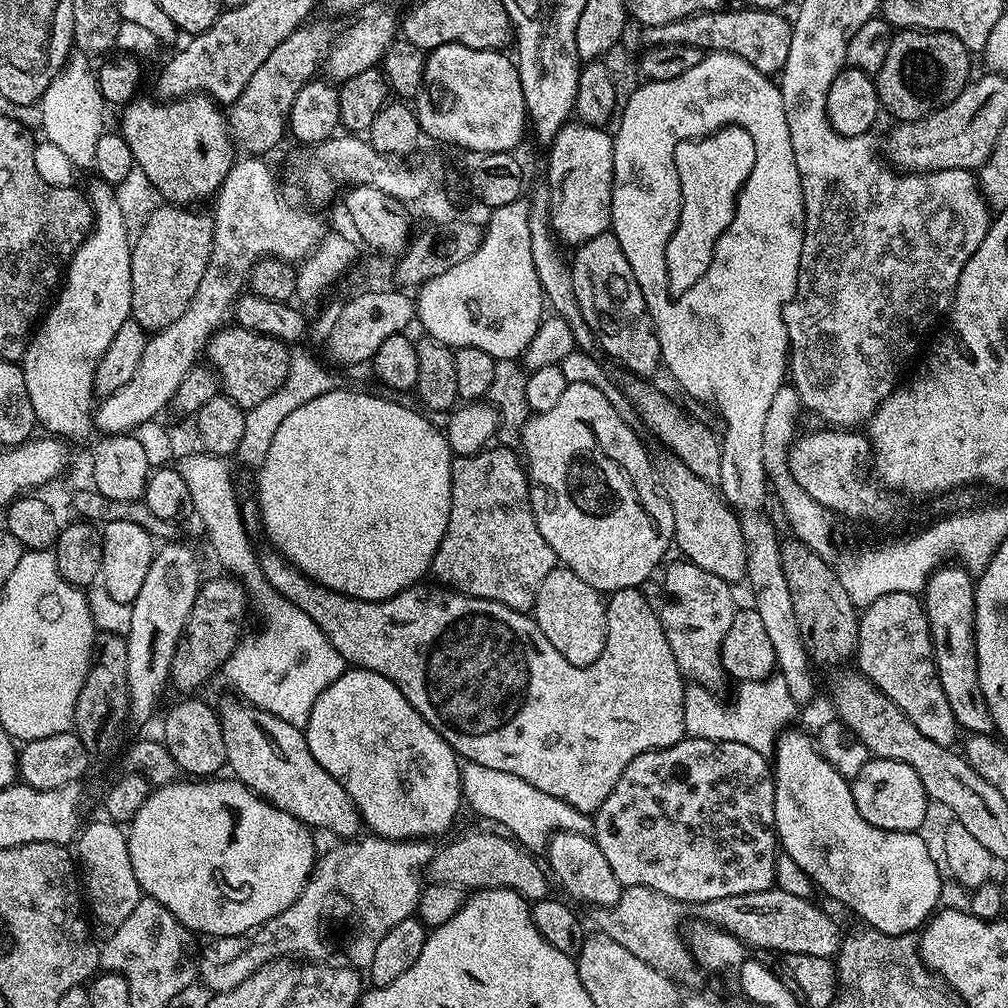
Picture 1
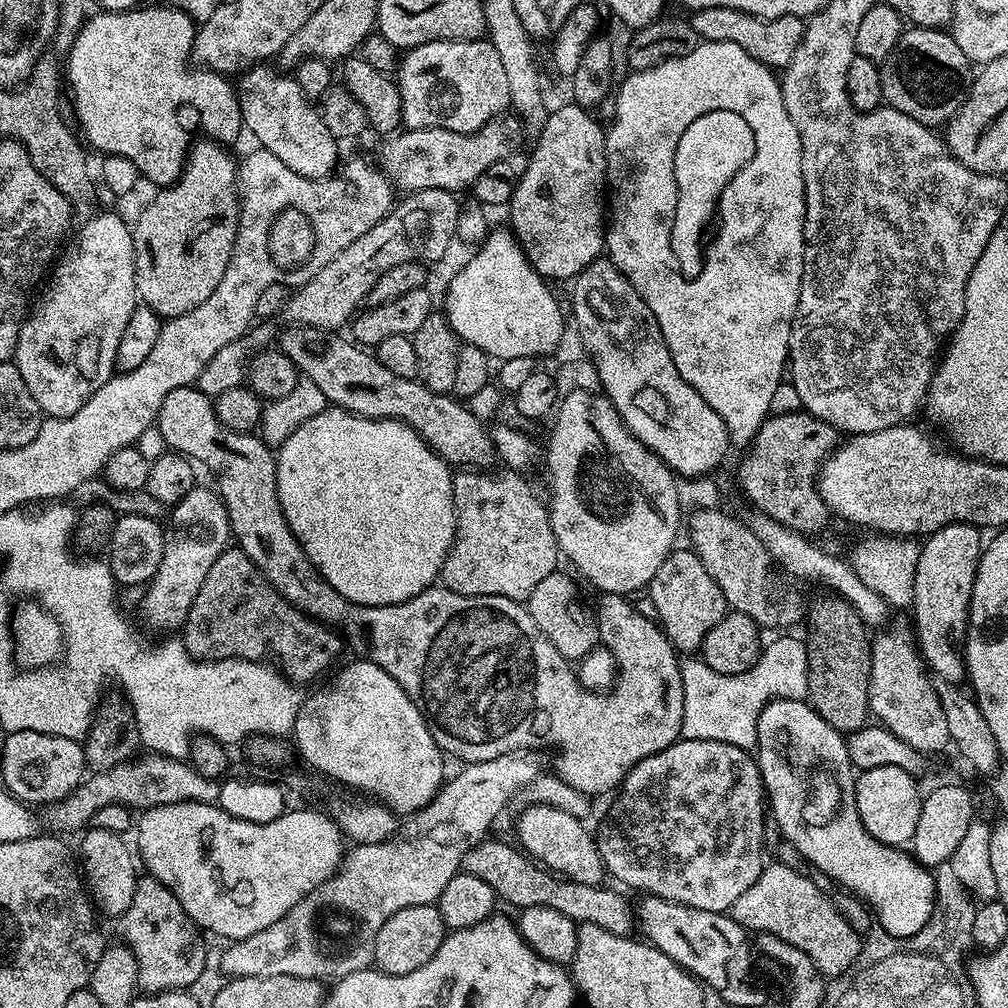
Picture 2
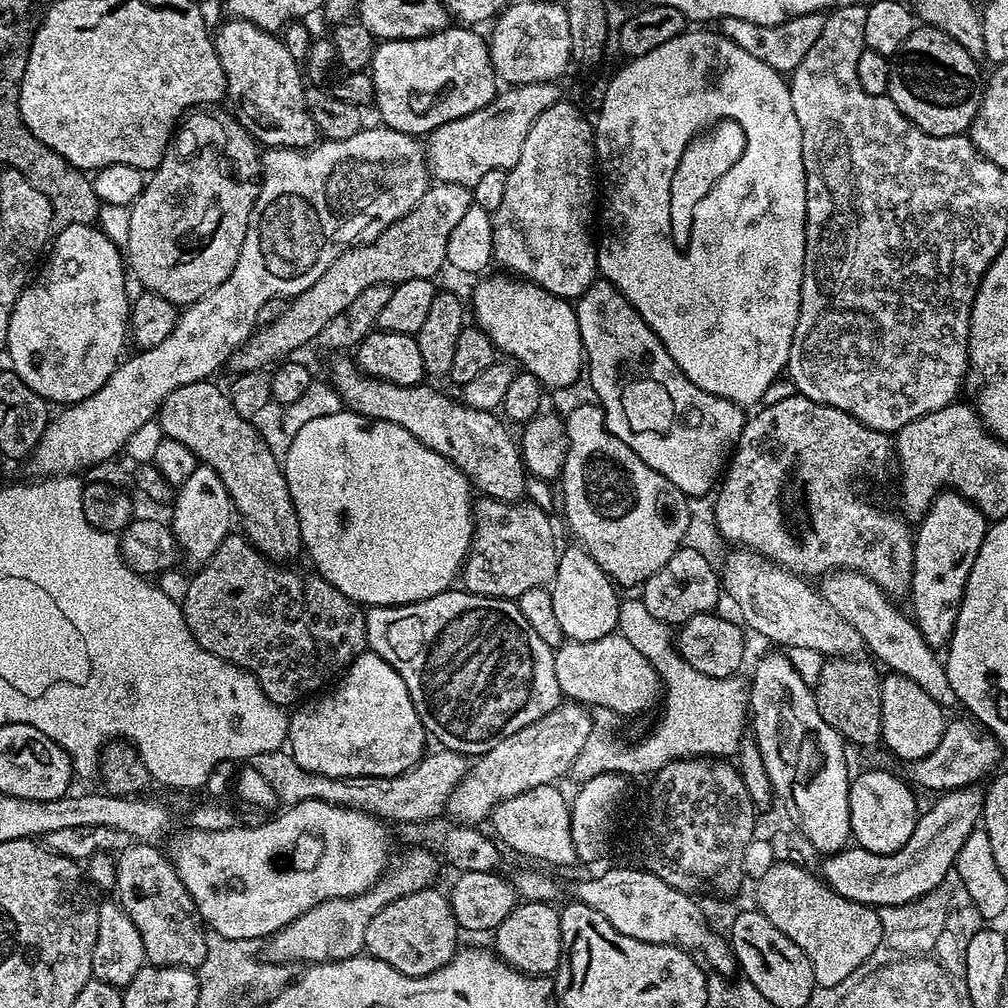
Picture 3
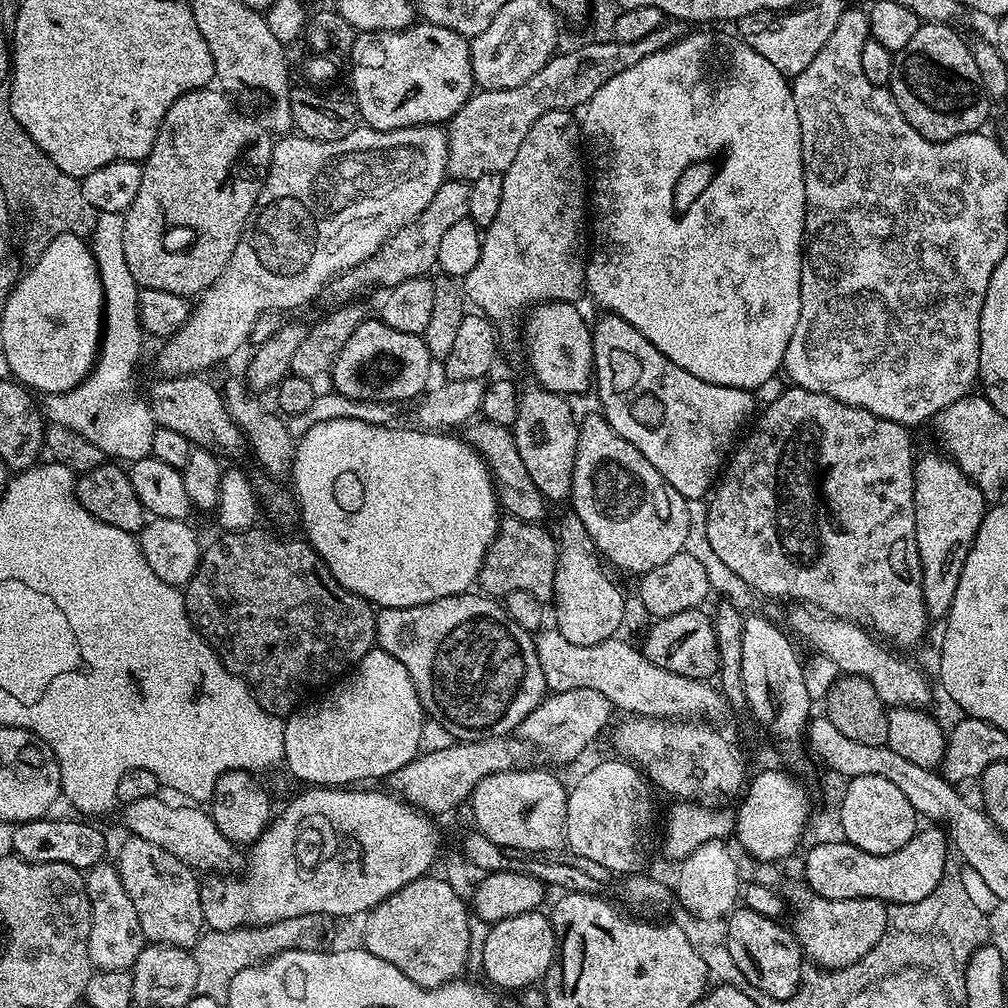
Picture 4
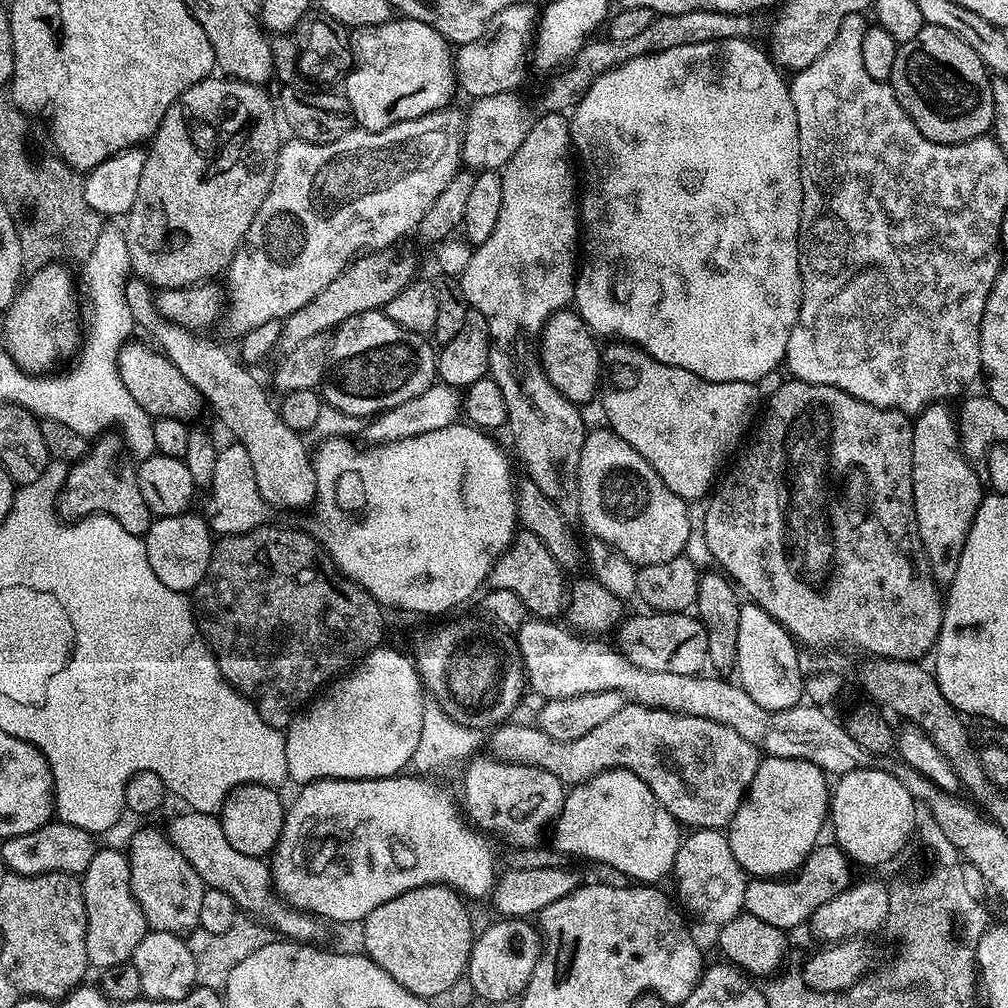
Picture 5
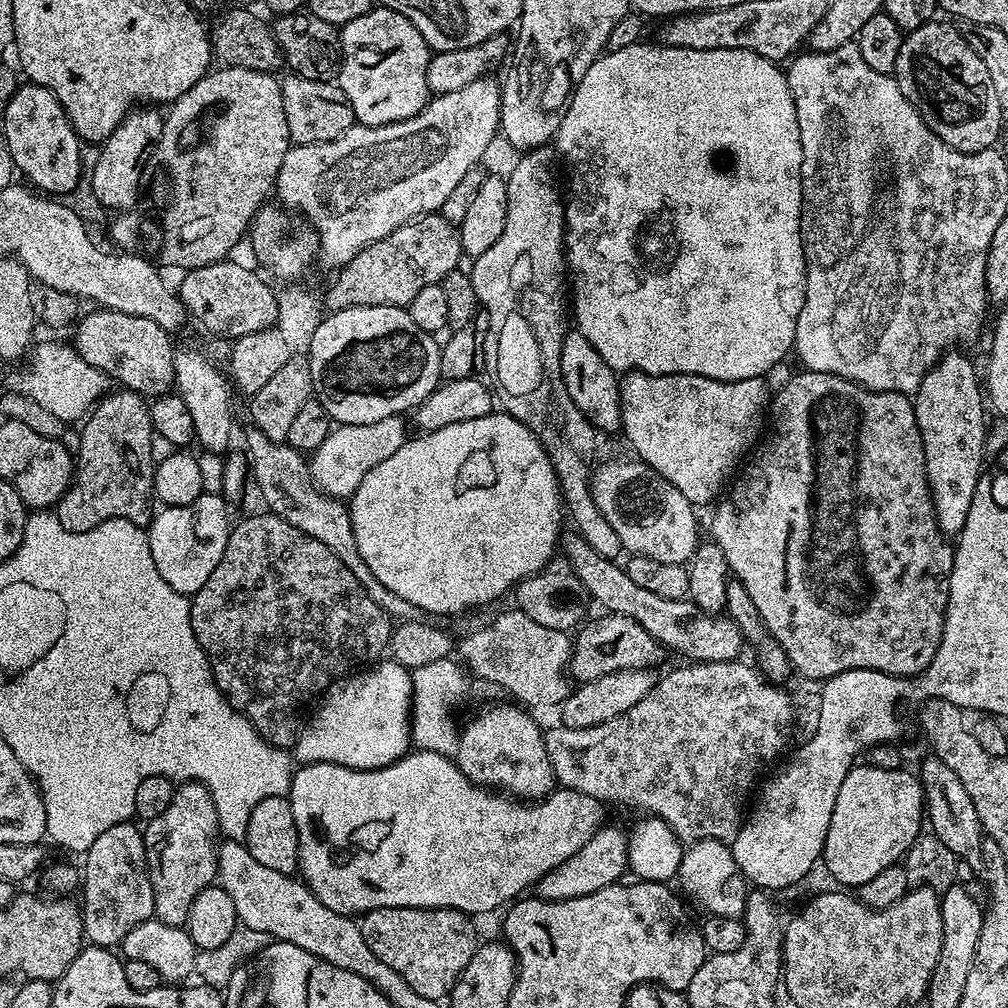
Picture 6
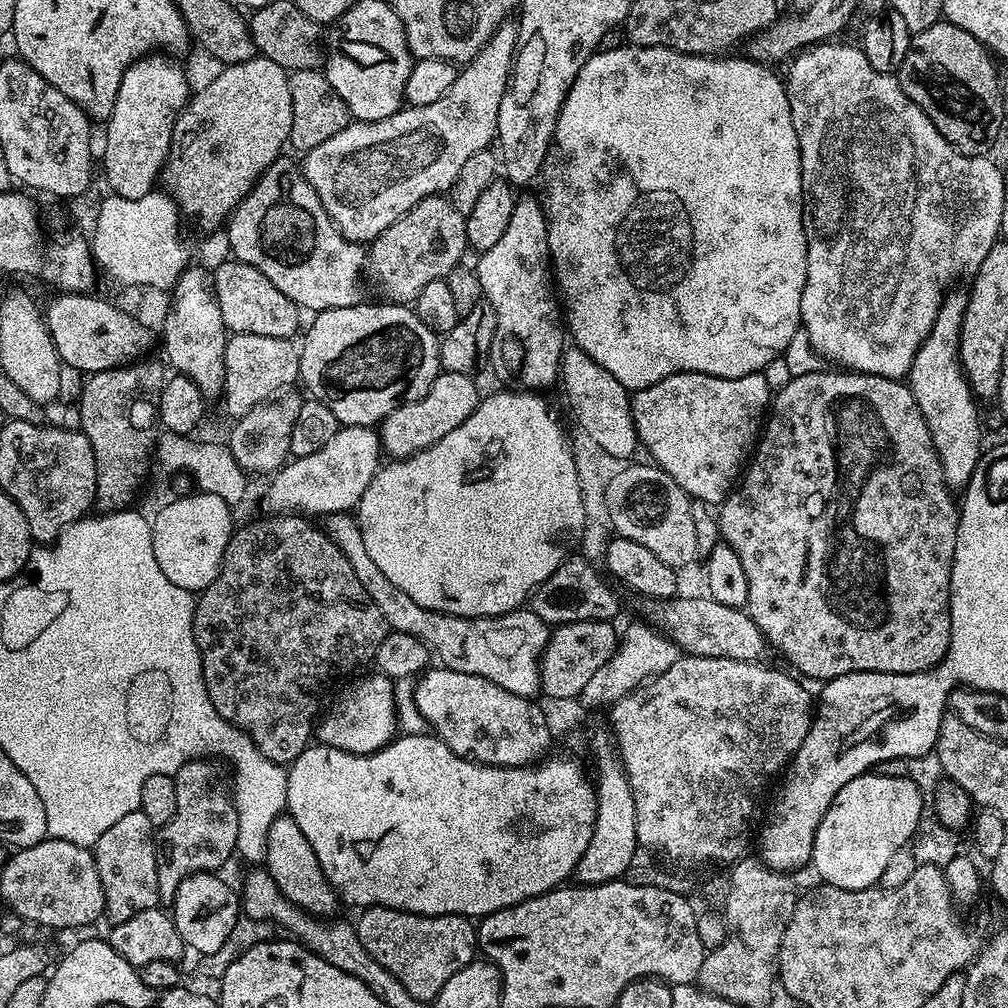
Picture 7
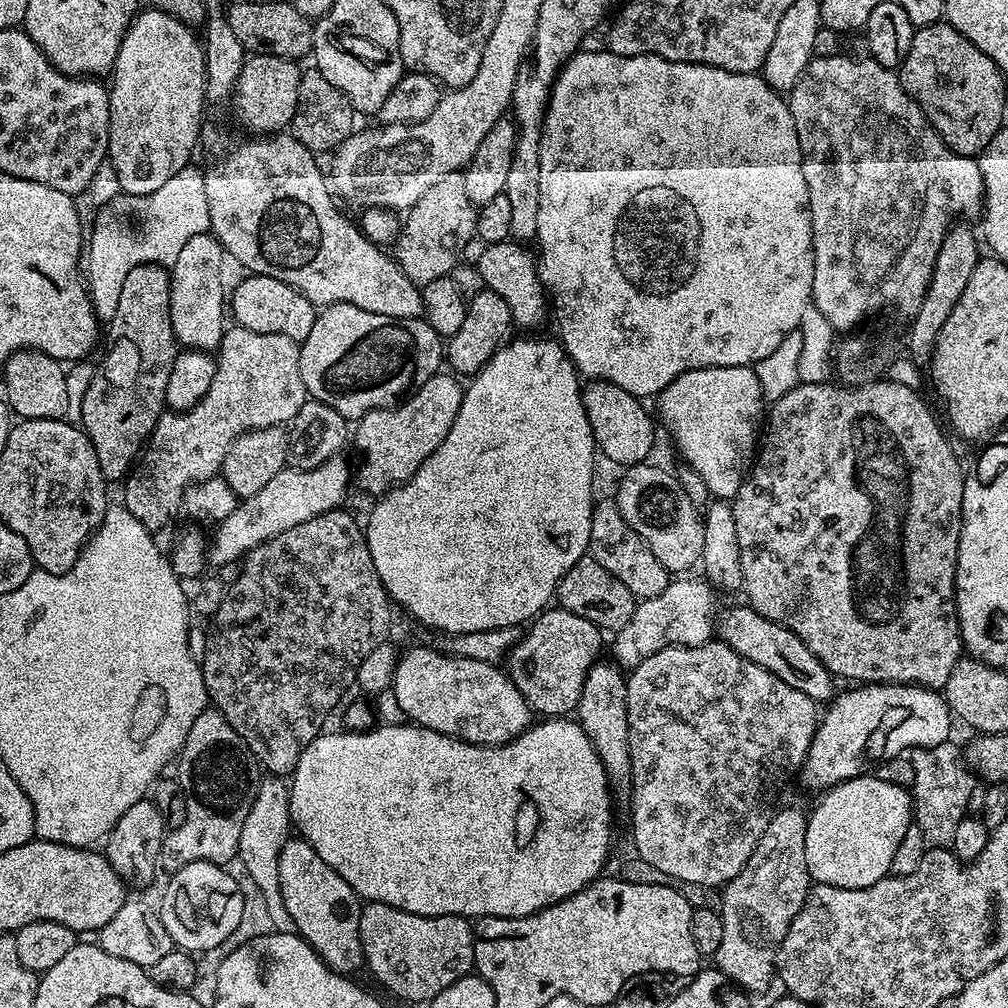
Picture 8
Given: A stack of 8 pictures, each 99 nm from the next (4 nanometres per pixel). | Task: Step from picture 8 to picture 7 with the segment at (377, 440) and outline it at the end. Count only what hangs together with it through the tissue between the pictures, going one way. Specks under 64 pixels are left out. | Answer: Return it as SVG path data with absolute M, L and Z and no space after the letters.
M440 371L430 390L426 390L422 398L398 406L398 410L394 410L385 420L380 421L378 433L381 449L387 455L389 452L389 457L403 458L426 450L434 442L438 442L438 438L446 438L450 430L462 426L462 422L466 422L466 418L474 414L481 402L482 392L476 389L474 381L472 376L466 374Z

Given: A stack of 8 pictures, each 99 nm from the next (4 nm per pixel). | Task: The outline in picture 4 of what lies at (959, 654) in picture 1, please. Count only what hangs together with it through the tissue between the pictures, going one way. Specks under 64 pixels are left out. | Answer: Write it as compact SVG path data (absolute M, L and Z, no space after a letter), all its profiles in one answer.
M936 452L926 453L914 464L916 537L918 558L922 562L922 594L926 610L929 617L944 618L954 602L954 590L958 590L962 566L966 566L966 554L970 554L970 546L974 546L978 526L982 526L986 497L973 480L968 480L966 474L962 474L954 461L949 460L947 455Z

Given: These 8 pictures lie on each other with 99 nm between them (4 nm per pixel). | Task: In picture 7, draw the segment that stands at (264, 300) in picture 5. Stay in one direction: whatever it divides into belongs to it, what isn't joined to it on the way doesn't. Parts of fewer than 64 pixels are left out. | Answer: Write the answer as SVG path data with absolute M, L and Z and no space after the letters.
M505 22L498 26L498 30L494 30L494 34L487 42L484 48L473 58L463 65L462 70L457 71L454 86L450 86L450 90L446 90L446 94L442 94L442 98L438 98L438 102L430 102L430 106L411 106L401 107L399 112L390 114L390 118L382 118L381 120L369 120L367 122L350 122L342 130L338 130L338 134L334 134L334 138L322 142L322 146L314 146L314 150L310 150L303 157L302 171L306 179L309 180L310 186L317 191L318 198L322 202L322 206L326 210L326 214L330 214L330 218L338 226L347 240L353 242L371 242L376 239L378 234L382 234L382 230L386 230L386 226L390 226L398 218L402 218L402 214L406 214L415 204L422 202L422 198L427 196L438 196L447 193L453 182L458 178L463 164L469 160L470 154L478 154L478 150L488 148L491 140L496 136L496 127L500 124L500 107L504 104L504 91L509 91L510 77L514 72L514 61L518 51L520 42L520 29L515 23Z

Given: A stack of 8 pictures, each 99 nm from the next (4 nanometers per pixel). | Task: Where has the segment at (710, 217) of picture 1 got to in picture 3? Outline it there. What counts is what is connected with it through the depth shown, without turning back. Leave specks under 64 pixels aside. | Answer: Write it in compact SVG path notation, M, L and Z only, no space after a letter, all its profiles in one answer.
M724 124L719 131L715 131L713 137L701 139L698 144L684 155L683 164L680 164L676 179L673 180L672 191L672 226L675 228L675 240L684 242L689 236L694 223L691 215L696 213L706 194L712 192L717 181L724 180L726 169L740 162L742 146L744 145L743 135L736 125Z

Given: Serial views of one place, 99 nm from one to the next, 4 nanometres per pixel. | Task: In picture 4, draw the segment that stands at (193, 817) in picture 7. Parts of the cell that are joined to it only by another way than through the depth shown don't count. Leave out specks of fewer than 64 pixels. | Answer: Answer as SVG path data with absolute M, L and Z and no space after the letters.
M133 835L127 839L114 863L120 872L122 886L126 886L126 894L130 894L130 902L134 902L134 910L138 910L138 922L142 922L145 941L185 950L195 949L206 928L200 897L201 881L197 873L174 858L174 854L162 850L162 846L154 846L154 842Z

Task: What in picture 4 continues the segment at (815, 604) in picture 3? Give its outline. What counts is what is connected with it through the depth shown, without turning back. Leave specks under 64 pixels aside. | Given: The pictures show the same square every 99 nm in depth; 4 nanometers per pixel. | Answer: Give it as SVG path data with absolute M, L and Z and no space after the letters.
M792 606L788 612L787 631L793 637L801 636L808 644L813 644L815 651L828 656L837 663L841 673L849 676L861 676L869 680L878 690L878 698L889 709L929 707L932 700L932 688L928 680L908 660L900 656L891 656L877 637L865 627L853 623L852 620L841 620L839 616L831 616L815 606Z

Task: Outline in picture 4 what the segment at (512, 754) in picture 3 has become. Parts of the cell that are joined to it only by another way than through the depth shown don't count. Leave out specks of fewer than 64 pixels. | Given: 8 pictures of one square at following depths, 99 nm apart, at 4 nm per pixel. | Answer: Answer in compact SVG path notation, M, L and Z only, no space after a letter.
M566 690L545 695L541 702L518 729L519 739L527 742L533 749L544 748L544 752L556 764L568 764L576 760L596 739L600 731L614 715L610 698L606 694L598 694L598 690Z

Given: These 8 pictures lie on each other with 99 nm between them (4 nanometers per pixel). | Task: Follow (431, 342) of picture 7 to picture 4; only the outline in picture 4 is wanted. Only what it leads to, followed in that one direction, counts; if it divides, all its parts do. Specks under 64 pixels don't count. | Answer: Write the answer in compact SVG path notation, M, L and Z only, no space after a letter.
M366 318L358 330L350 334L350 342L342 346L332 365L331 387L352 400L415 401L429 387L428 375L432 366L434 359L424 345L423 336L394 330L378 318Z

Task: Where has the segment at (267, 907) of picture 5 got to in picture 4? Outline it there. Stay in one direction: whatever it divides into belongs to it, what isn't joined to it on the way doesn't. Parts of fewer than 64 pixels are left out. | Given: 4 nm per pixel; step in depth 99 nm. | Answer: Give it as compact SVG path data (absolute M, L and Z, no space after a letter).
M159 795L150 798L141 798L138 802L130 802L123 809L124 824L133 836L140 836L146 842L154 842L154 846L162 846L174 858L178 858L183 864L197 873L220 872L216 874L228 874L231 868L241 867L242 856L239 856L237 845L231 844L218 830L218 826L212 821L211 815L204 812L203 807L184 804L167 804L160 800Z

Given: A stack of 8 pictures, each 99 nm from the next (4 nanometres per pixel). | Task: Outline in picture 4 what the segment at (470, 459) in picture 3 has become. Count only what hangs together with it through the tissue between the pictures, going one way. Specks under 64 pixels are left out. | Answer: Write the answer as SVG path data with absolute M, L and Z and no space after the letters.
M480 418L469 423L463 429L463 432L463 439L480 455L488 466L492 483L496 489L496 499L499 507L507 515L519 520L525 520L531 524L541 523L545 519L543 516L546 501L543 494L538 490L538 486L534 486L534 478L530 478L526 465L518 455L518 446L514 442L511 431L498 426L494 422Z

